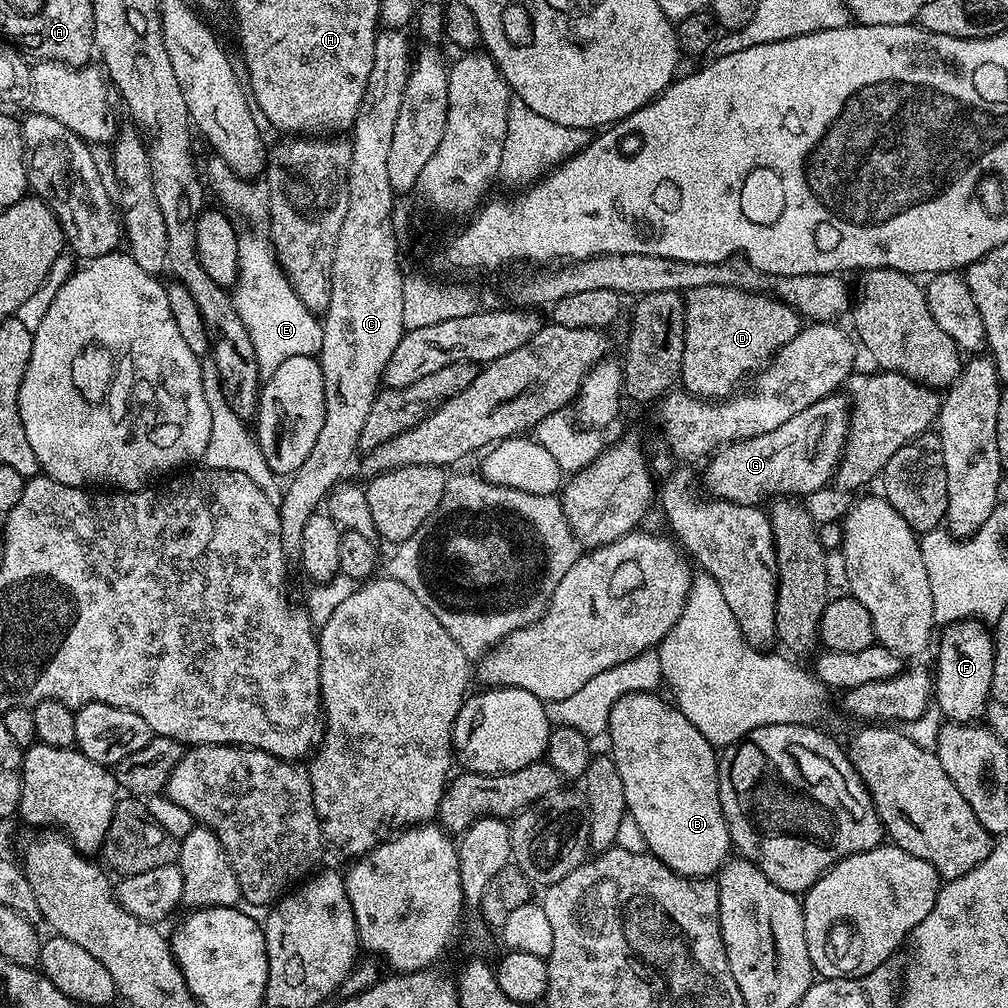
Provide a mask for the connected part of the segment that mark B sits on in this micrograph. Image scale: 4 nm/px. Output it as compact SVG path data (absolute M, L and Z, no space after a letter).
M631 692L623 696L610 710L606 740L612 743L610 755L622 778L627 815L638 824L647 851L680 876L712 878L728 863L734 848L720 805L718 752L675 703L665 700L656 692Z

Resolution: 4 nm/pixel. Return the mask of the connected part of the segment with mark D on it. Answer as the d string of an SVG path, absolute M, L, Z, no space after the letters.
M695 288L684 296L684 349L679 383L683 391L701 398L728 398L743 376L759 373L790 338L802 330L802 317L786 302L764 292L730 294L726 288Z

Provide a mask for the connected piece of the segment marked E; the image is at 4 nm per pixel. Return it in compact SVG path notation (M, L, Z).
M272 249L271 252L248 252L248 260L238 260L238 264L240 269L231 297L238 310L238 318L242 318L242 322L250 334L250 342L254 342L254 354L258 358L261 373L265 377L272 376L274 370L278 370L278 366L282 366L282 362L286 362L286 358L319 357L324 334L321 317L310 311L302 302L302 298L298 298L294 286L289 282L284 269L280 267L280 261L276 259L276 249Z

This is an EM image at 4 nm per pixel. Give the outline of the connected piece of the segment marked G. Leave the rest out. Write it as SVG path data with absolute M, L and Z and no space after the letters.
M833 394L814 402L814 406L806 406L806 410L794 414L794 418L766 434L723 445L711 457L713 460L704 472L707 495L735 504L759 505L764 502L760 500L803 498L814 490L829 487L840 466L844 446L848 443L850 404L841 396Z

